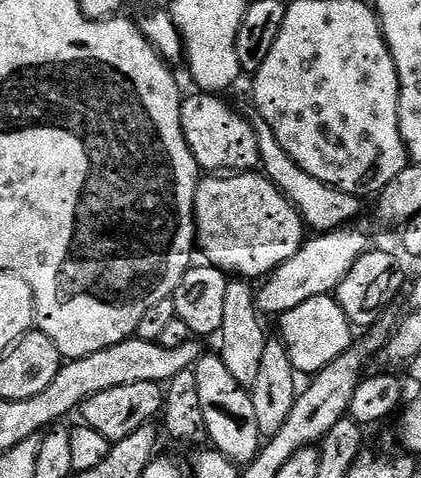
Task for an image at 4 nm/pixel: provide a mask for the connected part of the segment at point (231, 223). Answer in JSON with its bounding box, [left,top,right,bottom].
[194,171,308,279]

